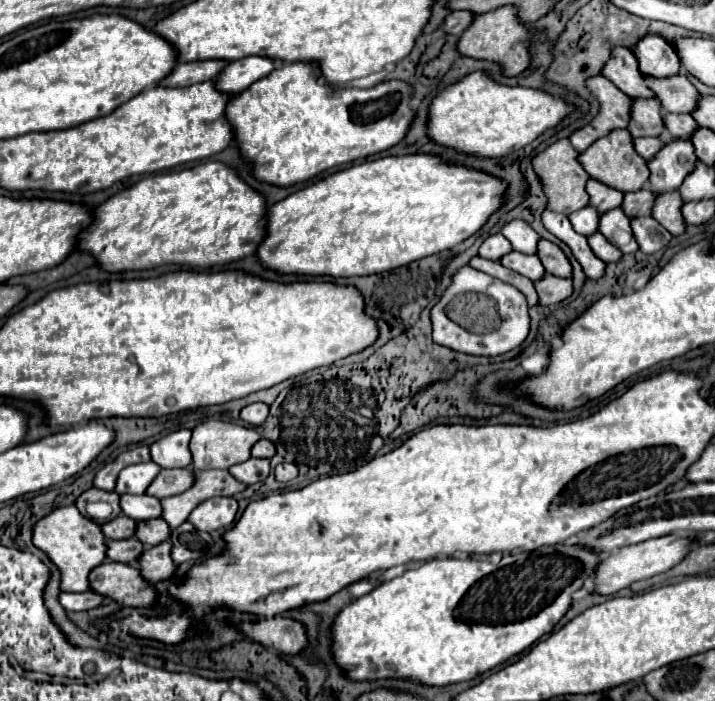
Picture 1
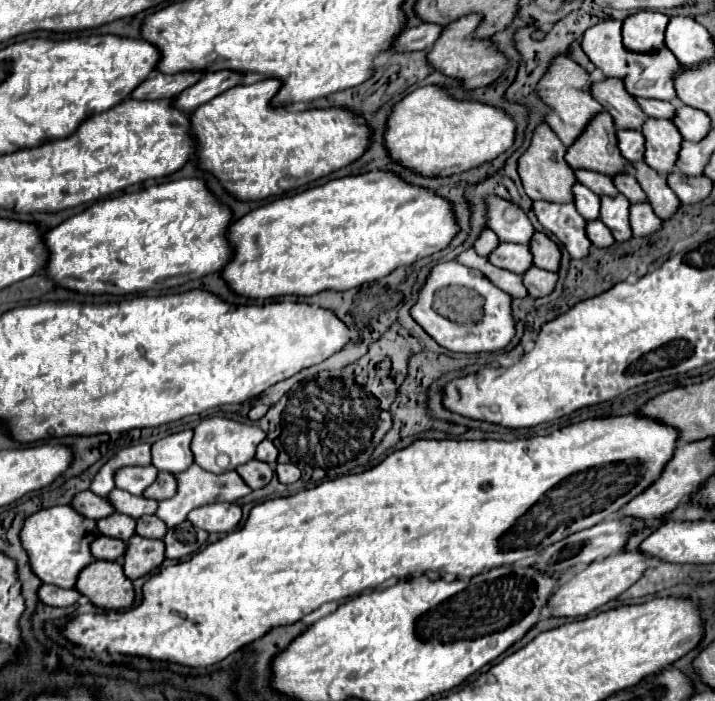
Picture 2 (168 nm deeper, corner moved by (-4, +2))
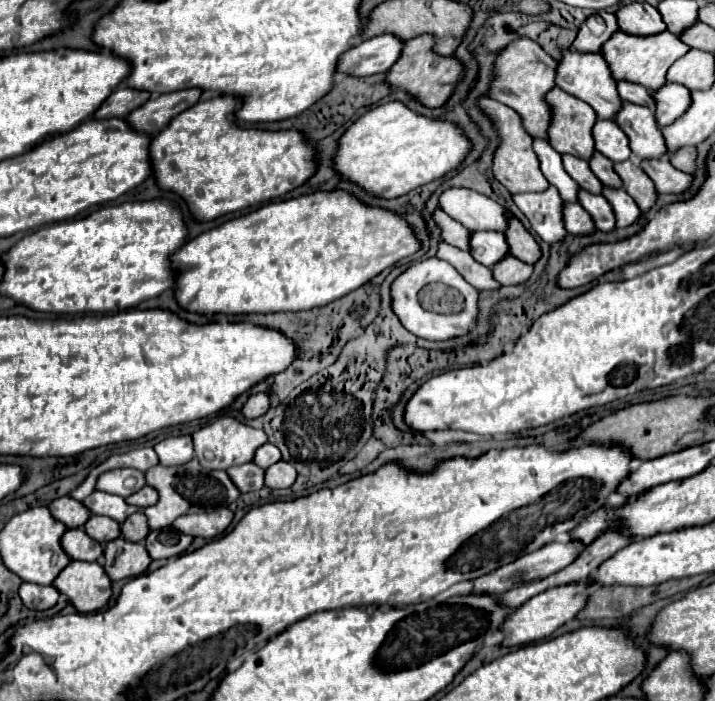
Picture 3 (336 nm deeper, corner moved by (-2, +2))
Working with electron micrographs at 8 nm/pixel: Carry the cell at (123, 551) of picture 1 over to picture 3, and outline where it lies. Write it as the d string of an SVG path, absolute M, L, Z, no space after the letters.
M68 529L60 537L60 545L72 561L98 561L102 557L102 545L94 543L82 529Z

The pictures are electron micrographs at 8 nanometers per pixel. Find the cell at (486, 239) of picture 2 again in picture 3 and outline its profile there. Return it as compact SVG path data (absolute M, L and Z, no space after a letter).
M436 209L432 211L432 219L436 223L436 227L440 227L440 235L446 243L458 247L458 249L466 249L468 251L468 235L470 231L466 227L462 227L460 223L454 223L454 219L450 219L444 211Z

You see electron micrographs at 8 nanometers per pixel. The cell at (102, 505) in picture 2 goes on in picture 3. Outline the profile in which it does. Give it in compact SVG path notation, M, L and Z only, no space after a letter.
M68 496L54 499L54 501L48 505L48 509L50 509L50 515L52 515L56 521L64 523L69 529L83 526L92 516L92 513L90 513L86 507L84 507L83 510L83 506L79 501Z

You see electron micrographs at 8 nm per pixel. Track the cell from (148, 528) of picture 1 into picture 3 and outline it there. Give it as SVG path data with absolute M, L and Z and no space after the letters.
M132 513L124 523L122 523L122 537L126 541L144 541L148 535L148 523L144 513Z

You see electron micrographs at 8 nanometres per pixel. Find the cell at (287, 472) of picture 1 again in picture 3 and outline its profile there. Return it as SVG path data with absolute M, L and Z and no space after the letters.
M278 461L266 469L264 483L270 489L288 489L296 481L296 469L290 463Z

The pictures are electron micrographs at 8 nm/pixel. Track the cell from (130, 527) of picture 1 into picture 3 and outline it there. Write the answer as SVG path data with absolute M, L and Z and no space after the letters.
M90 517L84 525L84 531L88 537L92 537L94 541L106 545L112 539L120 537L120 523L116 523L110 517Z

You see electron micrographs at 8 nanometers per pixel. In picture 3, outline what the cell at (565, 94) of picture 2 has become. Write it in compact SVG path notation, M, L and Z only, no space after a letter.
M520 37L496 53L496 59L492 65L490 89L486 95L490 99L496 99L512 107L520 115L522 125L526 127L528 133L542 135L542 139L548 139L546 127L548 127L550 111L546 107L544 95L554 87L554 67L556 67L556 61L536 41L528 37Z

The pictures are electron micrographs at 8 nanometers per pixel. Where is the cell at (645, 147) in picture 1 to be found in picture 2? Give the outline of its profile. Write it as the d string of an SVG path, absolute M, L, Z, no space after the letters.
M618 131L618 147L628 161L644 161L644 135L640 131Z

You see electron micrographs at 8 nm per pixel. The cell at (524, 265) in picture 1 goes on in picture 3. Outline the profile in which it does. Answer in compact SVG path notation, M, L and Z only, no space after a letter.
M470 231L470 255L478 263L492 267L502 255L508 255L506 239L498 231Z

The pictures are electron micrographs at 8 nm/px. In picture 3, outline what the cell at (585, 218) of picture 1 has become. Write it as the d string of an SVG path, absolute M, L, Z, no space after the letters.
M532 137L532 147L534 153L540 161L540 169L544 173L544 177L560 191L562 199L572 199L576 203L576 193L578 193L578 185L574 183L574 179L570 179L570 175L564 171L562 167L562 159L560 153L556 153L550 143L542 137Z

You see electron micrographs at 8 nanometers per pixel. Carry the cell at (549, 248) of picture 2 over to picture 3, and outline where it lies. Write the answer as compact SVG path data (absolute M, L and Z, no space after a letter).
M512 213L506 215L506 223L508 223L508 227L504 231L504 237L508 243L510 255L518 257L524 263L534 265L540 259L538 243L534 241L534 237L524 229L524 225Z

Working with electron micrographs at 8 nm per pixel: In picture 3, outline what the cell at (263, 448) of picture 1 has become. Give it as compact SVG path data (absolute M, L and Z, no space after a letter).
M266 443L266 445L262 445L258 451L256 451L256 455L254 455L254 463L258 465L258 467L262 467L262 469L268 469L272 463L276 463L276 461L280 461L280 451L278 451L278 447L274 447L272 443Z

